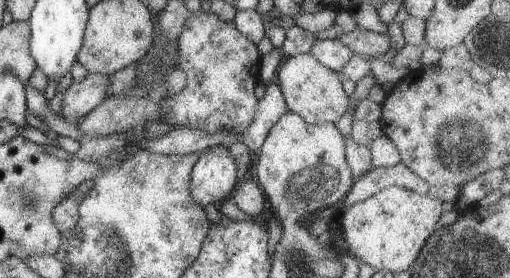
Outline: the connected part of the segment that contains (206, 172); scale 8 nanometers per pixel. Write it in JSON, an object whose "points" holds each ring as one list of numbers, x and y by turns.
{"points":[[210,147,191,170,190,194,203,208,230,200,237,185,236,160,226,147]]}

